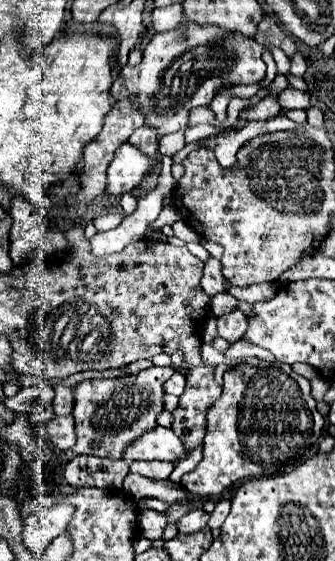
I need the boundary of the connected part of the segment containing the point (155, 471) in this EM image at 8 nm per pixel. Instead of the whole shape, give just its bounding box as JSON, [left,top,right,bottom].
[129,461,174,479]

